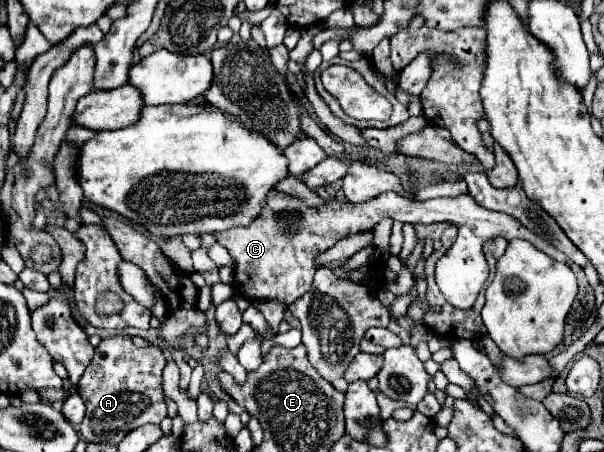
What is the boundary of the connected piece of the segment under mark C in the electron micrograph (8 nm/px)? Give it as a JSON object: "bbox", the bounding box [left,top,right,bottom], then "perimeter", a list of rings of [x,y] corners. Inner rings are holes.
{"bbox":[214,190,568,308],"perimeter":[[[274,190],[270,192],[270,196],[266,196],[258,220],[252,220],[250,226],[216,232],[214,236],[216,242],[222,244],[234,260],[232,286],[238,292],[238,296],[244,296],[252,302],[272,300],[288,306],[310,290],[316,272],[314,260],[320,252],[332,248],[340,238],[372,230],[384,216],[412,224],[448,222],[458,226],[460,246],[446,250],[446,254],[436,262],[436,284],[444,298],[456,308],[472,308],[474,300],[478,298],[478,292],[488,278],[488,264],[482,256],[482,244],[494,236],[502,236],[506,240],[528,240],[550,258],[558,262],[568,262],[568,256],[564,252],[558,252],[558,248],[546,244],[546,240],[540,240],[540,236],[534,236],[534,232],[526,230],[524,224],[518,224],[514,216],[504,216],[502,212],[486,210],[478,206],[468,194],[460,194],[456,198],[434,198],[418,202],[400,196],[398,192],[382,192],[382,196],[376,196],[374,200],[360,204],[332,198],[326,204],[322,204],[322,208],[306,208],[306,204],[302,204],[296,196]]]}

